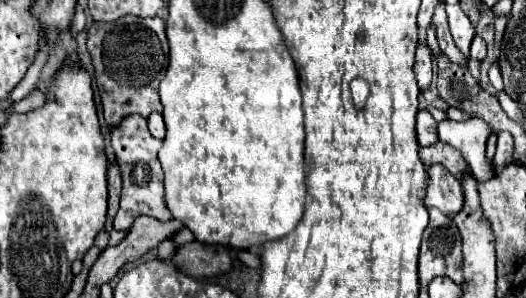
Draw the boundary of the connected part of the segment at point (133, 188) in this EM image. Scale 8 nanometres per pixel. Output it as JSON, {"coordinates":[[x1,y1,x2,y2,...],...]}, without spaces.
{"coordinates":[[140,115,126,117,120,125,112,129,112,149,116,153,116,163,122,173,124,189,120,199,120,209,114,219,114,229,128,231,132,227,132,221,140,215,152,215,160,217,162,221,168,221,172,217,170,209,164,205,164,185,162,185,162,167,158,161,158,151,162,147,162,141,154,139,148,131,146,119]]}

